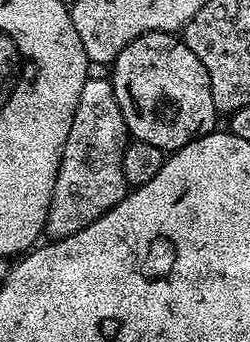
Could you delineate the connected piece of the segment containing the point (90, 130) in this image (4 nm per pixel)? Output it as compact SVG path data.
M89 76L82 84L82 96L78 96L78 108L74 112L74 124L70 124L70 136L66 136L66 148L62 148L62 160L54 184L54 196L48 219L44 225L47 237L65 238L86 224L94 224L98 216L110 212L128 193L130 187L122 172L124 149L128 147L128 125L118 108L114 88L107 77Z

